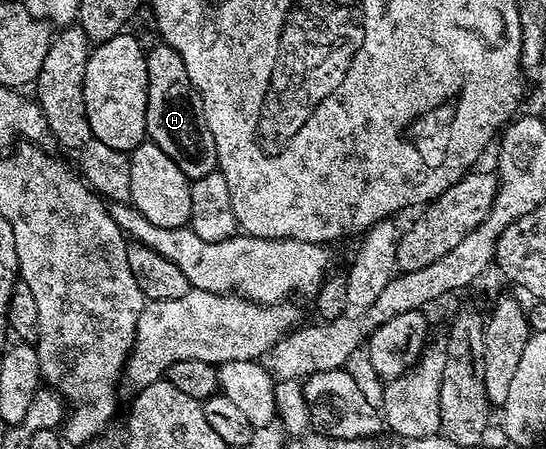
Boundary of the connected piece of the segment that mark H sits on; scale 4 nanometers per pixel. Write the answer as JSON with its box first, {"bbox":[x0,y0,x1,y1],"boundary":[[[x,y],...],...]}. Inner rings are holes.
{"bbox":[146,42,218,181],"boundary":[[[162,42],[156,44],[156,48],[146,49],[147,136],[150,143],[161,146],[161,150],[181,166],[181,174],[195,181],[218,169],[213,134],[209,134],[199,91],[191,84],[189,70],[185,70],[185,62],[181,62],[181,54],[177,54],[173,46]]]}

